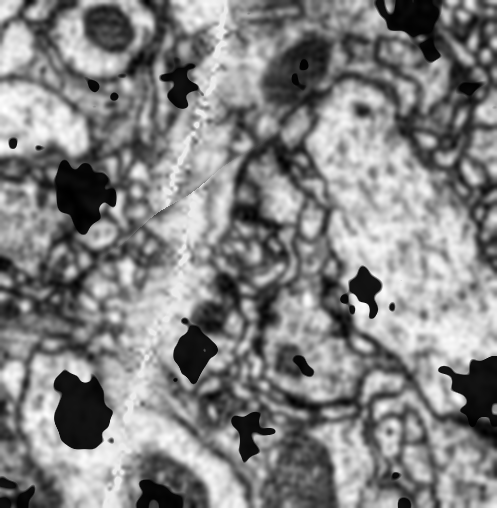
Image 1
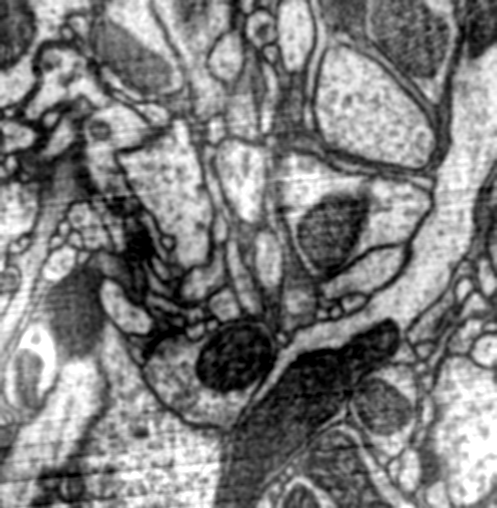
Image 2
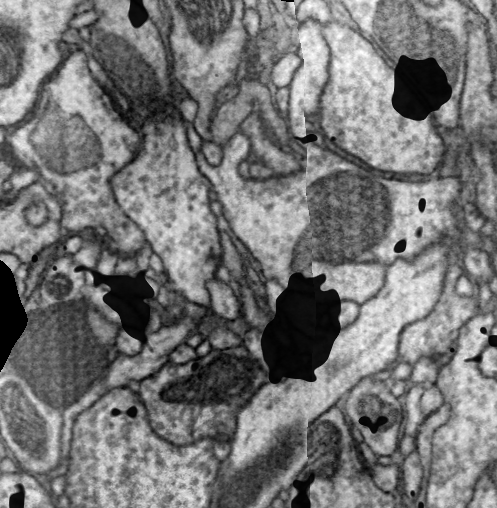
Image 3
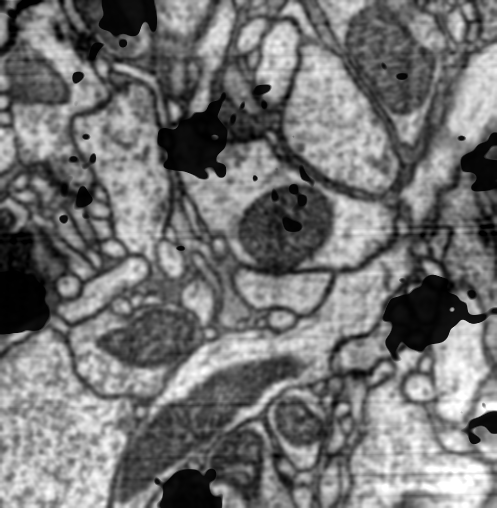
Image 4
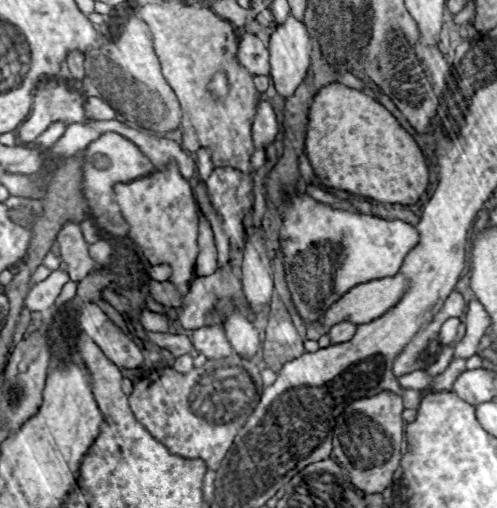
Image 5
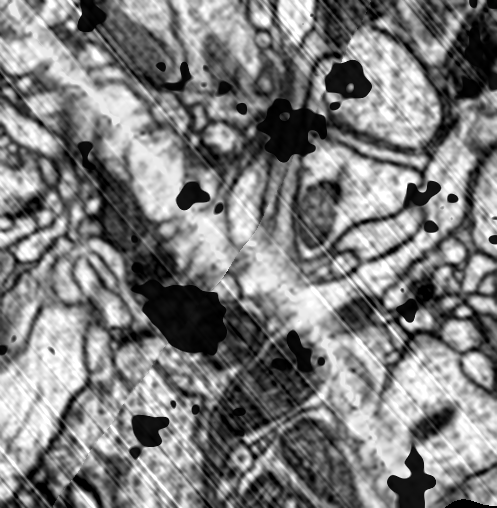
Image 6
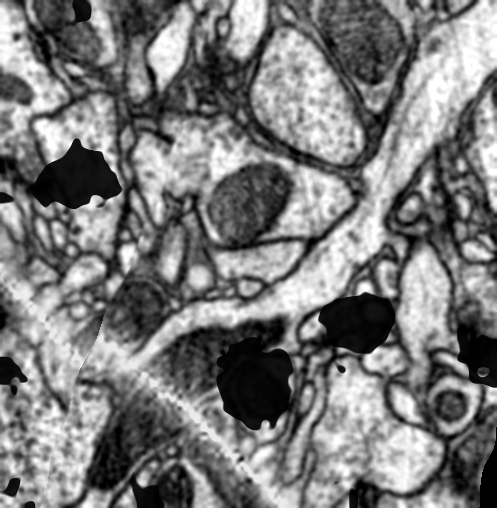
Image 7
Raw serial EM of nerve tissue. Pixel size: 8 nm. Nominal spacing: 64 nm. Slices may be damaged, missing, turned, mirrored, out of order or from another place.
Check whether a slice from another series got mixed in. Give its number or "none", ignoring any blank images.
1

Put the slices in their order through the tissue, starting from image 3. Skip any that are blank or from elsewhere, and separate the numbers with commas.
3, 4, 7, 2, 5, 6

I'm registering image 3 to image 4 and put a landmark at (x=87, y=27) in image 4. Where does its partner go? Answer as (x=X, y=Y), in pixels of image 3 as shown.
(x=117, y=84)

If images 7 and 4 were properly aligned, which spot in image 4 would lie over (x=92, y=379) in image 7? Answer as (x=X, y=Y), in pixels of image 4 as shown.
(x=113, y=397)

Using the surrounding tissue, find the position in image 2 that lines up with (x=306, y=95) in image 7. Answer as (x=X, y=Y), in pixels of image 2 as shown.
(x=367, y=106)

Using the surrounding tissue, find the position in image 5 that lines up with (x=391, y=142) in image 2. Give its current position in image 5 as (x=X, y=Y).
(x=381, y=177)

